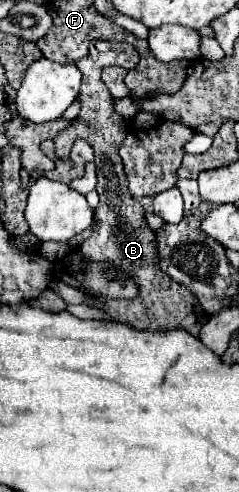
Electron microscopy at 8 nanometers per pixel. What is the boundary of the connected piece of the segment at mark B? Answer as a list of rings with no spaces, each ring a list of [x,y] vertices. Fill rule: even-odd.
[[[93,39],[91,45],[89,45],[89,55],[85,59],[79,59],[75,61],[75,65],[79,67],[79,71],[83,73],[83,83],[81,83],[81,91],[79,91],[79,99],[81,99],[81,113],[79,113],[79,119],[77,121],[95,121],[95,125],[73,125],[71,129],[65,129],[63,133],[59,133],[55,137],[55,149],[57,149],[57,155],[67,155],[69,153],[69,147],[73,147],[75,139],[85,139],[93,149],[95,149],[95,163],[97,163],[97,187],[95,191],[99,193],[99,207],[95,209],[95,223],[93,223],[93,233],[87,241],[83,241],[83,245],[79,247],[81,251],[81,257],[83,261],[91,261],[91,263],[109,263],[109,265],[115,265],[117,273],[127,273],[135,285],[139,287],[139,293],[135,299],[111,299],[111,297],[101,297],[101,295],[93,295],[93,293],[87,293],[87,305],[91,307],[97,307],[101,311],[105,311],[113,321],[123,321],[123,323],[129,323],[133,327],[141,327],[141,329],[169,329],[169,327],[179,327],[179,329],[185,329],[185,331],[191,331],[193,335],[197,335],[205,323],[205,313],[201,315],[199,313],[199,303],[195,299],[195,295],[171,281],[171,277],[167,277],[161,267],[159,267],[159,253],[157,253],[157,241],[155,241],[155,231],[147,225],[145,221],[145,207],[135,201],[127,189],[127,179],[125,179],[125,173],[123,173],[123,165],[121,165],[121,157],[119,157],[119,147],[121,147],[121,141],[125,137],[125,129],[123,125],[119,125],[119,121],[123,121],[123,117],[119,117],[115,111],[113,111],[113,99],[109,95],[109,89],[105,87],[105,83],[101,81],[101,69],[107,66],[119,66],[127,70],[134,69],[139,63],[139,53],[137,49],[131,45],[131,43],[125,43],[125,41],[101,41],[101,39]]]

